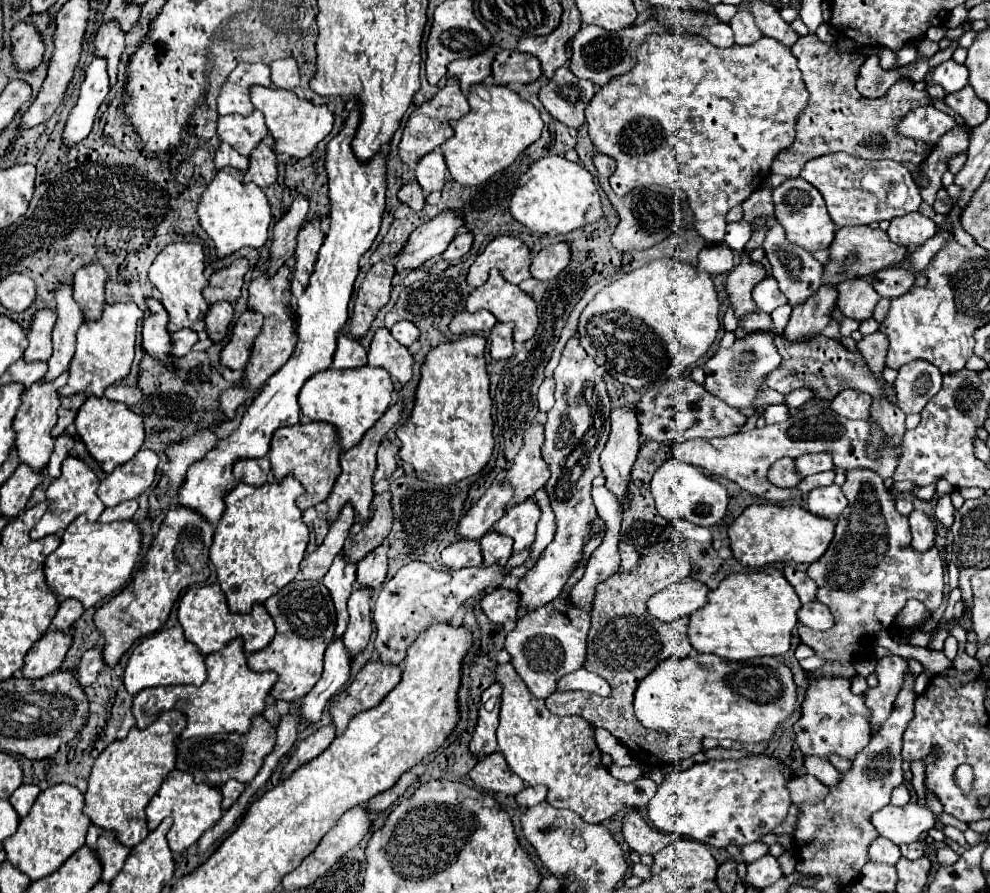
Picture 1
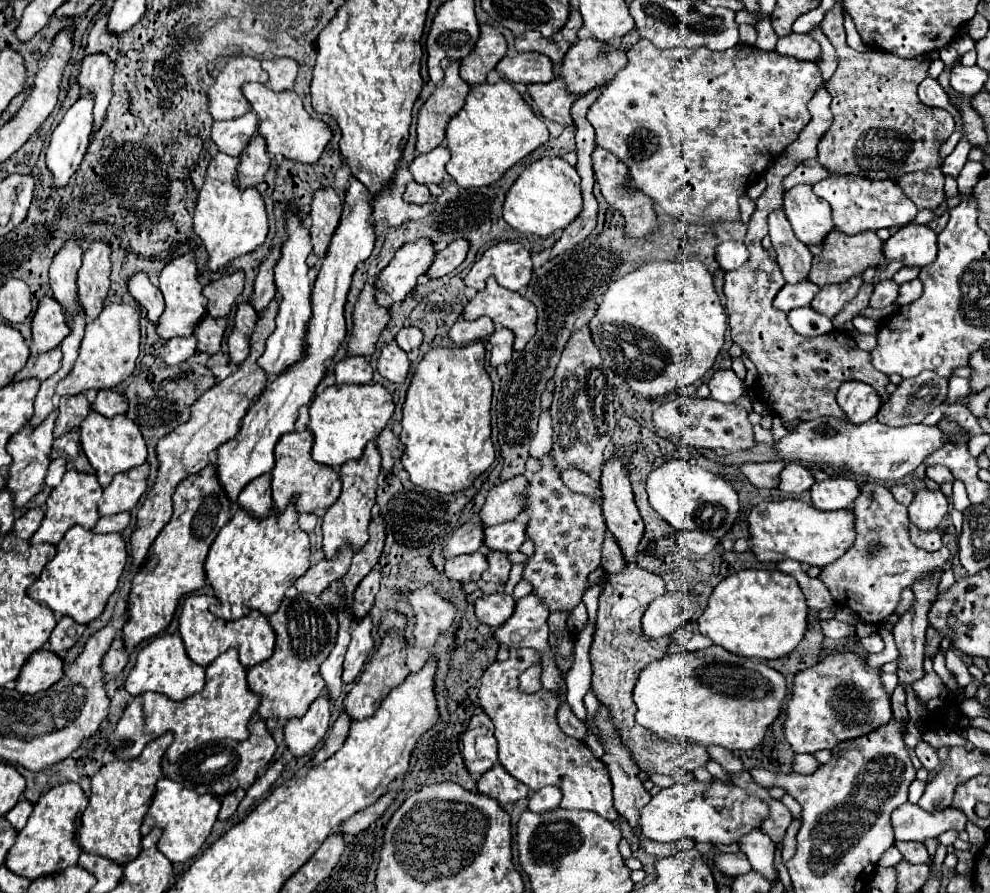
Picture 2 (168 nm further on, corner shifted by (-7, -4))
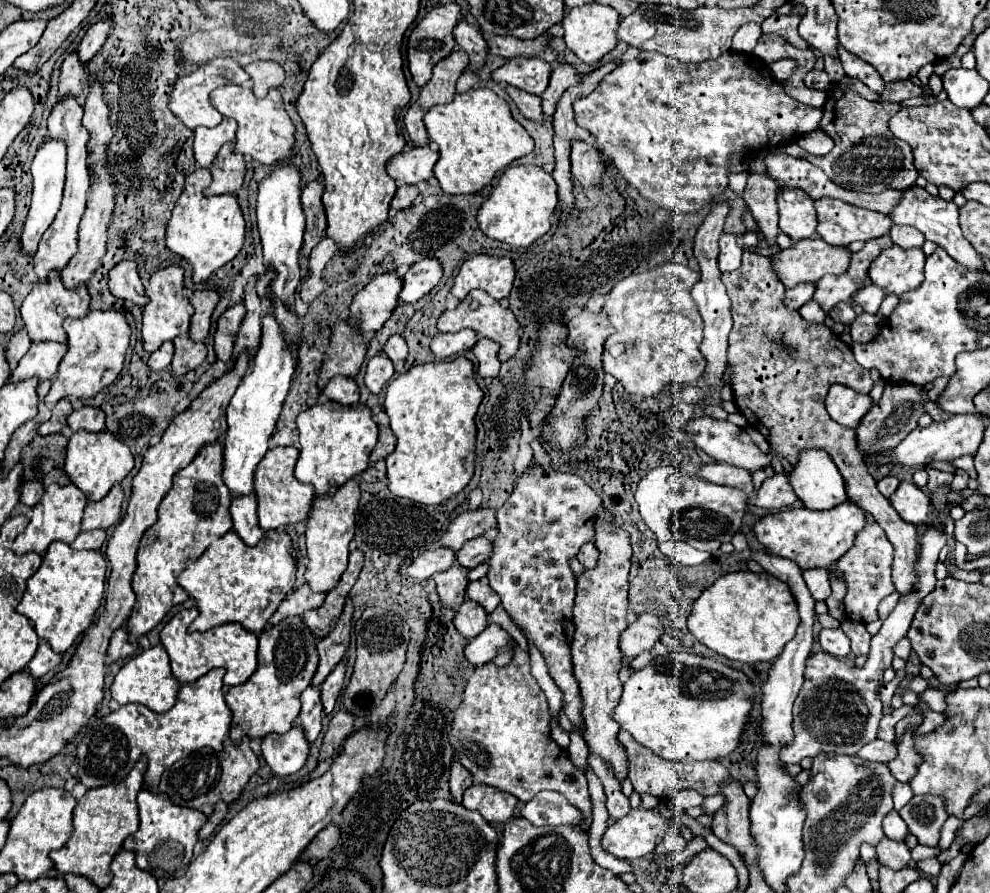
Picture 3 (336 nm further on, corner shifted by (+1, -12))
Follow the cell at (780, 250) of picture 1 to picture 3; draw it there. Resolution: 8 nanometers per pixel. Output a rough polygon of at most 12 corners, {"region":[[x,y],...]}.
{"region":[[750,173],[742,197],[770,247],[778,235],[772,175]]}

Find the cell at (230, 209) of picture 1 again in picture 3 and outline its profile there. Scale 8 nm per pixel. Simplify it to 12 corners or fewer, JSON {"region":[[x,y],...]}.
{"region":[[210,171],[186,177],[166,247],[194,283],[232,261],[244,217],[232,195],[204,195]]}

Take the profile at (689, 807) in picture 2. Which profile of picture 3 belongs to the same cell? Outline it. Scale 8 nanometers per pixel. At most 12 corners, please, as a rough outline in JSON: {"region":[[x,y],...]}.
{"region":[[632,809],[606,827],[606,853],[632,861],[654,851],[670,821]]}

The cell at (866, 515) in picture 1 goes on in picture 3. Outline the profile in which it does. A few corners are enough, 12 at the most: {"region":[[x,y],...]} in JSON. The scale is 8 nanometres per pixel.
{"region":[[868,523],[836,563],[848,619],[878,619],[894,593],[892,545]]}

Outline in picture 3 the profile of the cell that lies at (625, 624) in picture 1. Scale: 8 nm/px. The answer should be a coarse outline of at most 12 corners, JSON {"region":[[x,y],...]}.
{"region":[[626,731],[628,779],[636,793],[672,799],[682,789],[716,795],[730,779],[718,761],[668,763]]}

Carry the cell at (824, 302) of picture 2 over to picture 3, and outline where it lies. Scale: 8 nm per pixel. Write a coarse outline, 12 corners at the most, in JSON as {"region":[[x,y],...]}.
{"region":[[888,235],[872,239],[852,255],[842,275],[824,275],[814,299],[828,313],[850,297],[870,263],[888,247]]}

